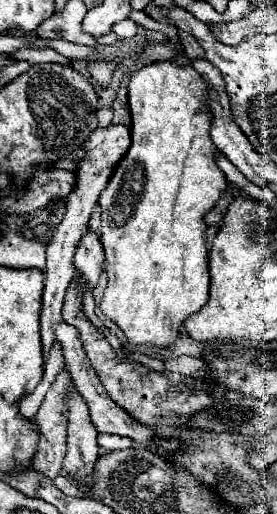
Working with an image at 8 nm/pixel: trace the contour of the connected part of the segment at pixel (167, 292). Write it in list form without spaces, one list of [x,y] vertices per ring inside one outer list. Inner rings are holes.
[[[159,61],[159,63],[151,63],[147,67],[141,67],[129,83],[129,107],[131,107],[131,149],[129,153],[123,157],[123,161],[119,163],[119,167],[115,169],[111,183],[107,185],[107,189],[101,193],[99,197],[99,205],[101,205],[101,243],[105,249],[105,263],[107,263],[107,289],[105,295],[101,299],[101,311],[107,319],[111,319],[127,337],[127,341],[135,347],[141,345],[153,345],[153,347],[169,347],[175,343],[175,339],[179,337],[179,327],[183,325],[183,321],[197,313],[207,301],[209,301],[209,265],[207,265],[207,249],[205,249],[205,231],[207,225],[203,223],[203,215],[215,205],[215,201],[223,195],[227,181],[225,175],[219,171],[219,167],[215,165],[213,153],[215,153],[215,145],[209,137],[209,107],[205,103],[207,99],[207,87],[203,83],[203,79],[199,77],[199,73],[195,69],[191,69],[191,65],[185,67],[177,67],[171,61]]]

